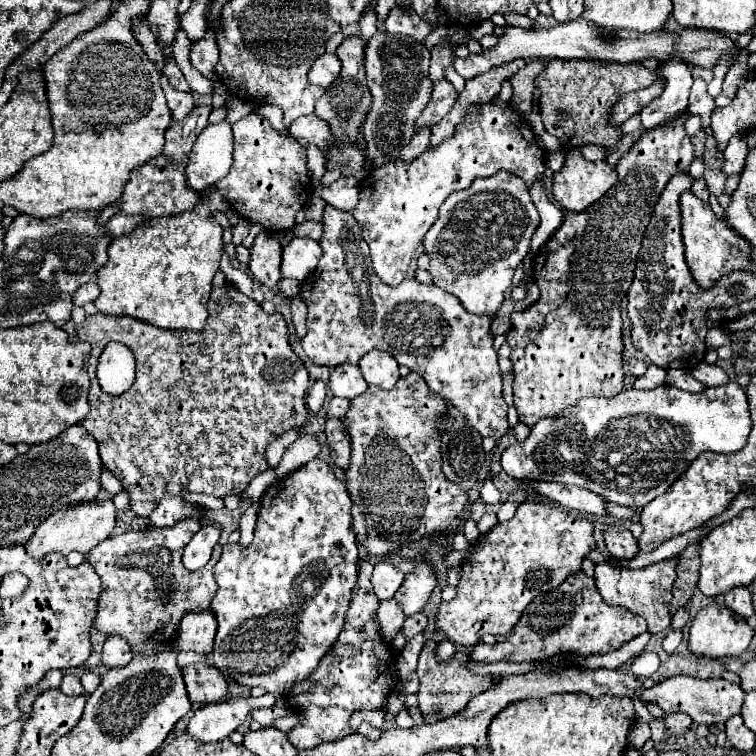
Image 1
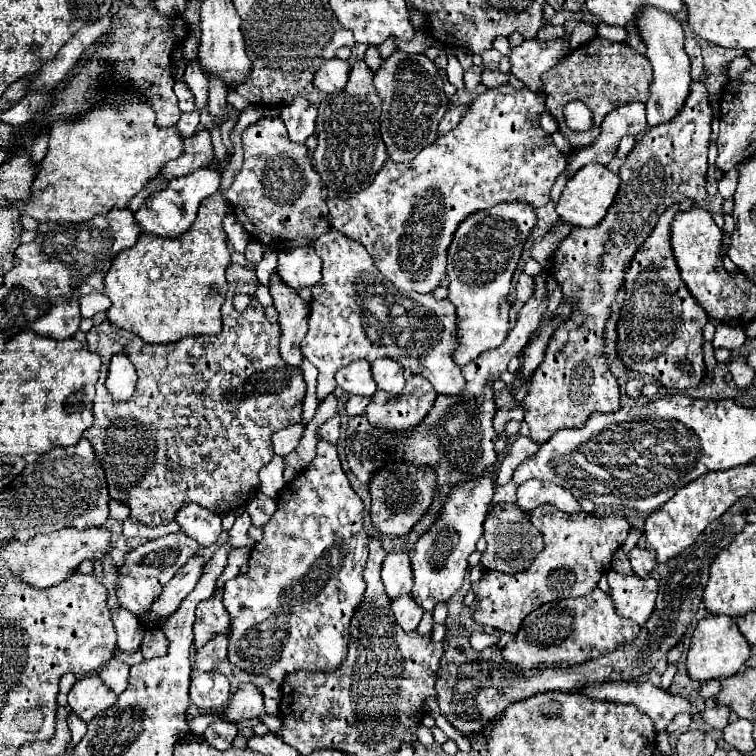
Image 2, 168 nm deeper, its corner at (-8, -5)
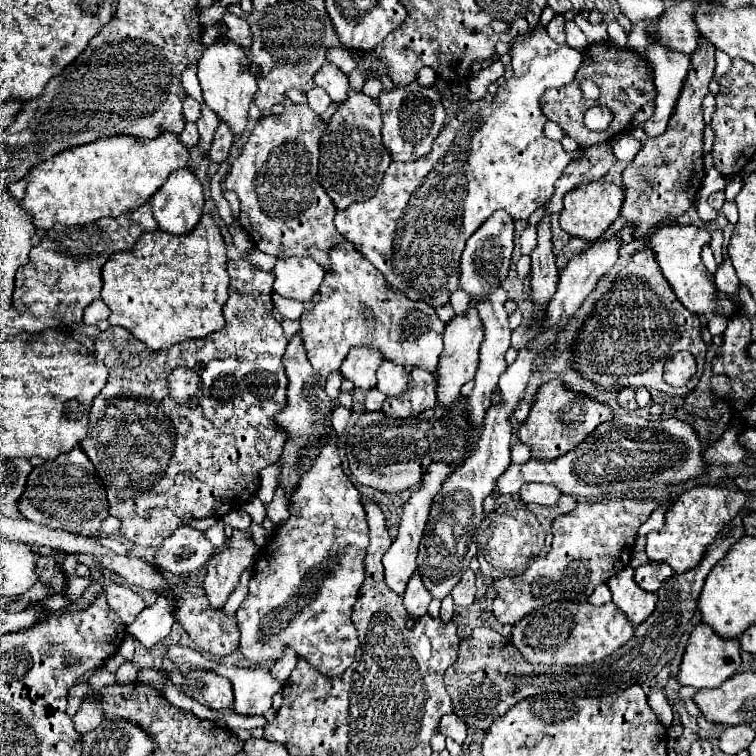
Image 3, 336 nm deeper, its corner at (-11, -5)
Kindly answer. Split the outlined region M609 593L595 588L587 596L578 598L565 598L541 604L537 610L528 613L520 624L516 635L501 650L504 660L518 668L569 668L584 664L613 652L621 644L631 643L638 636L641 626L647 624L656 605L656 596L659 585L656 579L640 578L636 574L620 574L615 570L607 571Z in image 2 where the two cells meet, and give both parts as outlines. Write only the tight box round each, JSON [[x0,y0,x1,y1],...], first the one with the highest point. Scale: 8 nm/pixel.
[[607,570,659,625],[501,588,640,668]]

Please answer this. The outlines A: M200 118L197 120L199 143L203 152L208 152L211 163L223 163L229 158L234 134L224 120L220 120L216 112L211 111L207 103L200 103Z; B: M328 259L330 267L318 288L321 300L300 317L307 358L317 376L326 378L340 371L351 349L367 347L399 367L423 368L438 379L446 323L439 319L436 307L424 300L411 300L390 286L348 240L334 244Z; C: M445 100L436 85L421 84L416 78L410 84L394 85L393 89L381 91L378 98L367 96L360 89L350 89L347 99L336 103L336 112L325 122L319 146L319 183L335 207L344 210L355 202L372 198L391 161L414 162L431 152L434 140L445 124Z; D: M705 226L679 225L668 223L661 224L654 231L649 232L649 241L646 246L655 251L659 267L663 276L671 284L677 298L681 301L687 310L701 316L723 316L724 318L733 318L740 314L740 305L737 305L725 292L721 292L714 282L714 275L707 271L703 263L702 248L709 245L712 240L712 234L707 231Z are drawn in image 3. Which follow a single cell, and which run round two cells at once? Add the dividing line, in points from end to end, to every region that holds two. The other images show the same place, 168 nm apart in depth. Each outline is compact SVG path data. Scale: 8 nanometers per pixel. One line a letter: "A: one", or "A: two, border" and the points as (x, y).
A: two, border (220, 120), (210, 142), (209, 151)
B: one
C: two, border (378, 98), (377, 101), (381, 113), (381, 140), (392, 160)
D: one

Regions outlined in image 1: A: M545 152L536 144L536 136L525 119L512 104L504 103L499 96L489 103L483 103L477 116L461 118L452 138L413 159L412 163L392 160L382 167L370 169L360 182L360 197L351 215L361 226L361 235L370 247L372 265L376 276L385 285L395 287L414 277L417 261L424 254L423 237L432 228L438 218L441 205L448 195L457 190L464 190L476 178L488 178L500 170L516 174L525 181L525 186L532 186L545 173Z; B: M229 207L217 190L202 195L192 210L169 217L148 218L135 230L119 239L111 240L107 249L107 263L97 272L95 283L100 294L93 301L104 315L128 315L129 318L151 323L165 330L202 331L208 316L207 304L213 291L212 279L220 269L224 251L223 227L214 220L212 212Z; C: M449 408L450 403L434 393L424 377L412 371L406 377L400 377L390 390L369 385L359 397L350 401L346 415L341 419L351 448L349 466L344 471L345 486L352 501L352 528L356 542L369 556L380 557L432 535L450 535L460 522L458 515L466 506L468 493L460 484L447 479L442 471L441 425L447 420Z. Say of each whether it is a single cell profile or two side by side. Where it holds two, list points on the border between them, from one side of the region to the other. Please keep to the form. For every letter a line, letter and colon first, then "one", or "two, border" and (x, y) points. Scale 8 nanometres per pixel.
A: one
B: one
C: one

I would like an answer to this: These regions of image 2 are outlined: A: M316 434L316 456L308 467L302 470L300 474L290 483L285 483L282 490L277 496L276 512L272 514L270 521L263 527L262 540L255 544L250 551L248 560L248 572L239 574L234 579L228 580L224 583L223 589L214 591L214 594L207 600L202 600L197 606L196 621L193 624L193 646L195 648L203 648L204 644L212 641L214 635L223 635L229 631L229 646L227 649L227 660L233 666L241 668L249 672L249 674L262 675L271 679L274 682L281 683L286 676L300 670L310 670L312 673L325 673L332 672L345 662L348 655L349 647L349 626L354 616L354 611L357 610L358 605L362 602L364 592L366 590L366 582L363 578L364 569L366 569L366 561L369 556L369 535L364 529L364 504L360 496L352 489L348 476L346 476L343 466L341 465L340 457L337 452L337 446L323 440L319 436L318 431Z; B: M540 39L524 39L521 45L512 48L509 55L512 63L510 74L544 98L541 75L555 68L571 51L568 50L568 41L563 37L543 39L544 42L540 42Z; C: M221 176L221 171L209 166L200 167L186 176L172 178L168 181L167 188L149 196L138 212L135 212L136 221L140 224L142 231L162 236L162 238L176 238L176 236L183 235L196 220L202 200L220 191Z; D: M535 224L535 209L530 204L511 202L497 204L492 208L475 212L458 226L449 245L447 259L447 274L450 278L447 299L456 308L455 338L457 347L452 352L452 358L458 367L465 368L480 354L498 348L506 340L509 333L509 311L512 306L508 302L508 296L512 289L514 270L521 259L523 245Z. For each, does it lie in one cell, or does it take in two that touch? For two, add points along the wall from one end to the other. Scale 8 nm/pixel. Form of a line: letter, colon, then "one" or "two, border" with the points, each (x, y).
A: two, border (223, 589), (222, 603), (229, 616), (229, 630)
B: one
C: one
D: one

